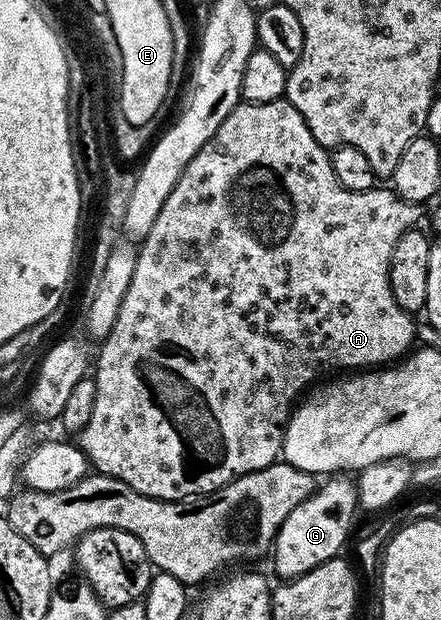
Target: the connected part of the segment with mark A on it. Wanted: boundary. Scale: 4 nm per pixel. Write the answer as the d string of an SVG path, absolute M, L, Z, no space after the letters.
M282 98L271 102L263 102L262 104L248 102L237 104L235 110L231 110L231 114L227 114L227 118L223 118L219 130L215 130L215 134L211 134L211 138L199 150L199 154L195 154L195 158L191 158L191 162L187 162L179 182L175 182L175 190L171 190L171 194L167 194L167 202L163 202L163 210L159 210L159 218L155 218L155 226L151 226L151 230L145 235L145 239L140 241L135 274L127 286L123 306L119 306L119 314L115 318L113 329L111 329L108 336L104 337L102 344L105 345L102 346L97 360L95 356L95 379L97 382L95 410L91 410L91 418L87 418L87 426L83 426L83 430L79 434L79 447L84 452L85 457L89 459L90 465L100 475L119 478L119 482L127 482L127 486L131 486L131 490L139 490L139 494L147 494L153 500L188 500L195 496L205 496L209 492L214 492L216 488L231 483L243 474L251 474L255 470L263 470L267 466L278 463L281 456L281 443L285 437L286 422L293 415L293 409L302 393L310 386L316 385L322 379L320 376L324 372L337 372L340 368L349 368L345 370L369 370L374 366L389 366L400 361L414 347L414 317L402 310L395 302L395 298L391 294L389 267L391 266L391 250L395 250L395 242L399 242L399 238L403 238L403 234L418 223L417 219L420 218L421 211L422 209L418 205L412 204L409 200L404 200L389 186L385 186L385 188L374 186L365 192L346 190L337 180L330 153L322 144L315 142L315 134L311 134L303 114L299 114L299 110L295 110L295 106L291 106L288 100Z

